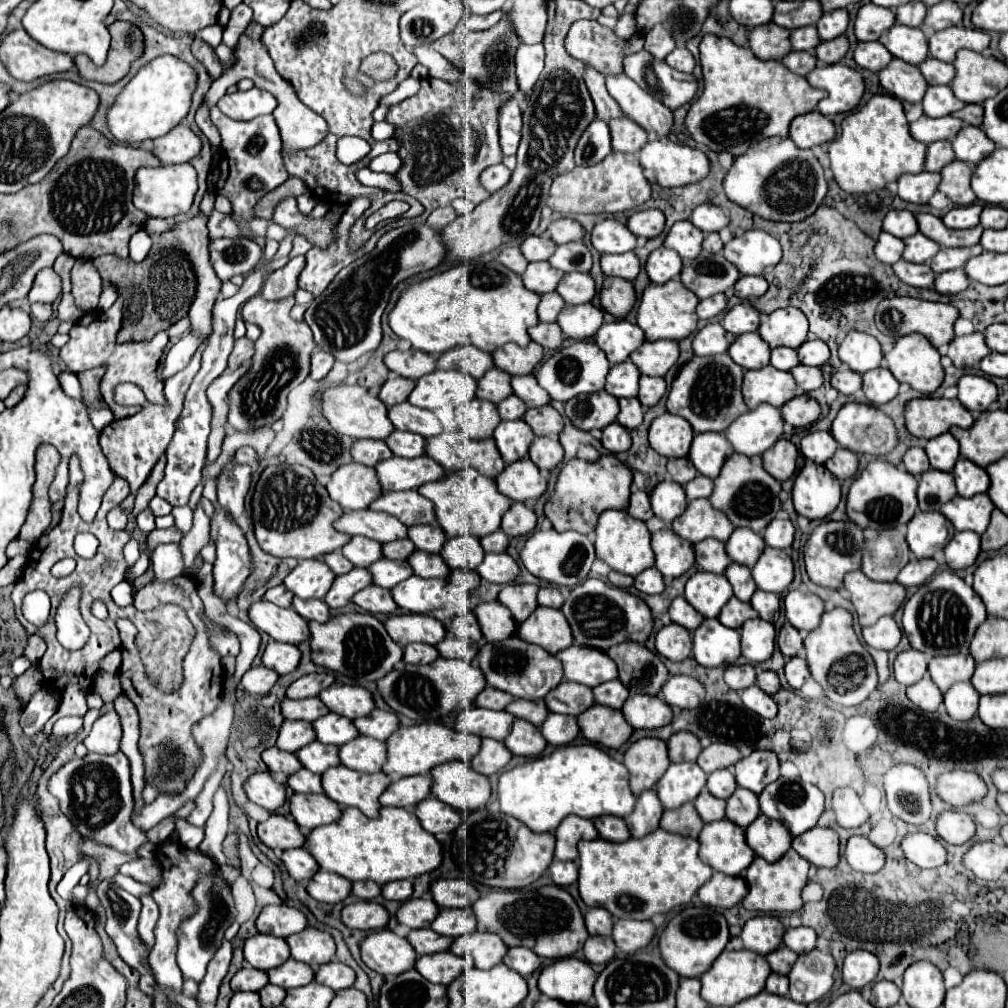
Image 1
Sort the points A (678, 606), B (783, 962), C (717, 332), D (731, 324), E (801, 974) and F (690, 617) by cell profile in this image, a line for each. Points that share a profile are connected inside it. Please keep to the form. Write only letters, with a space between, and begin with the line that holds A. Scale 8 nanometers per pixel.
A F
B
C
D
E

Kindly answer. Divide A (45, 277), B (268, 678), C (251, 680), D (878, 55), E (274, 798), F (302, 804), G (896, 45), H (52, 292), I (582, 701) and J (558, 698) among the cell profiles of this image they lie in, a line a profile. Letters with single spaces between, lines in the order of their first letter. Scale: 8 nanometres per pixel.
A H
B C
D
E
F
G
I J

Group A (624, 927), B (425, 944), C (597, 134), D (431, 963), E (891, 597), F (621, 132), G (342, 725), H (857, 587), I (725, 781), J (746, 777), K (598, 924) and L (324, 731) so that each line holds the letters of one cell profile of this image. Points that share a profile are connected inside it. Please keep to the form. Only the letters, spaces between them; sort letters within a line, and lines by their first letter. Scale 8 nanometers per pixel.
A
B
C
D
E H
F
G L
I
J
K

